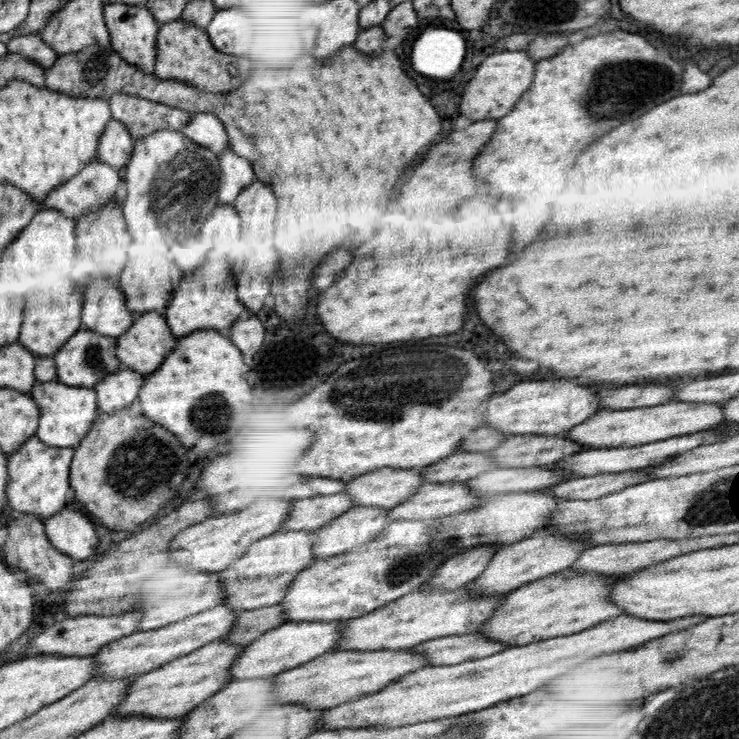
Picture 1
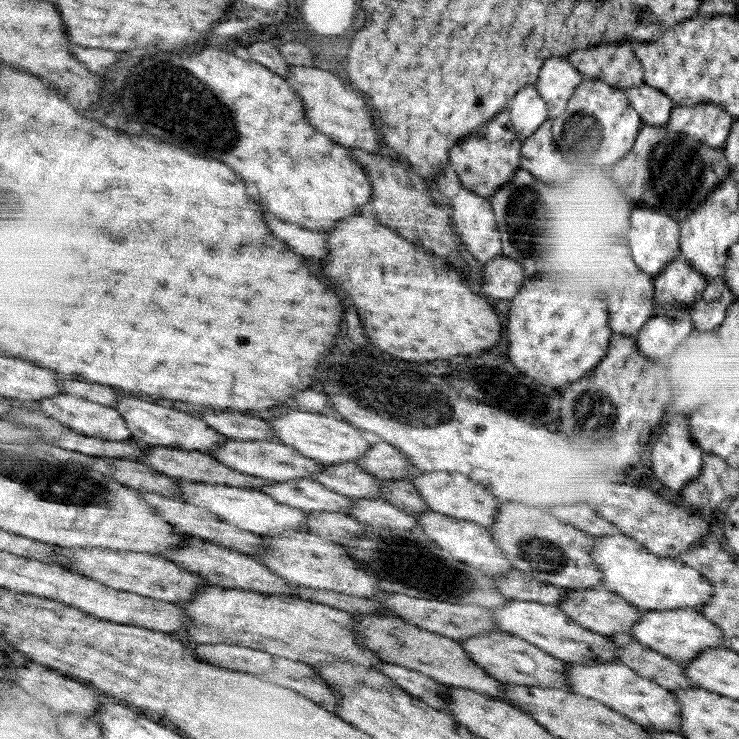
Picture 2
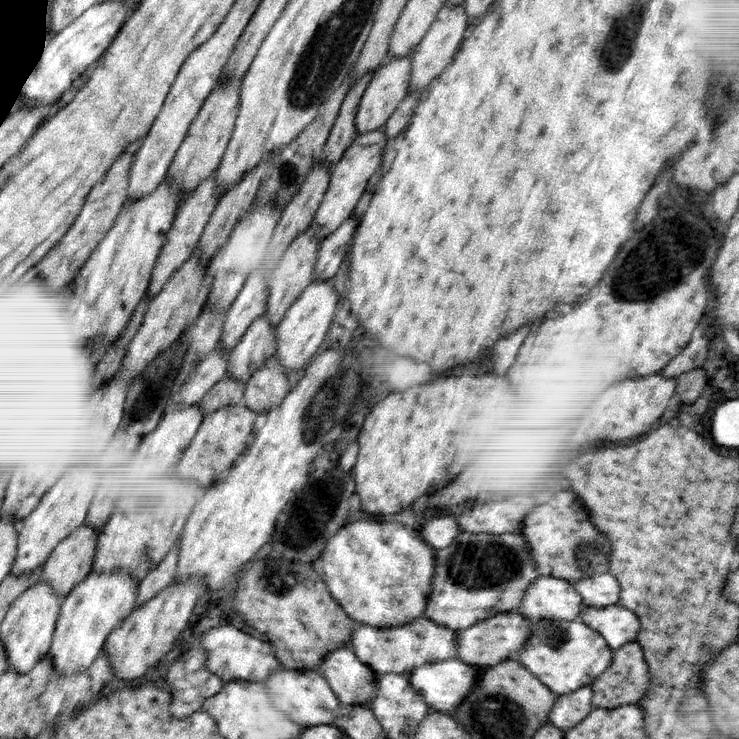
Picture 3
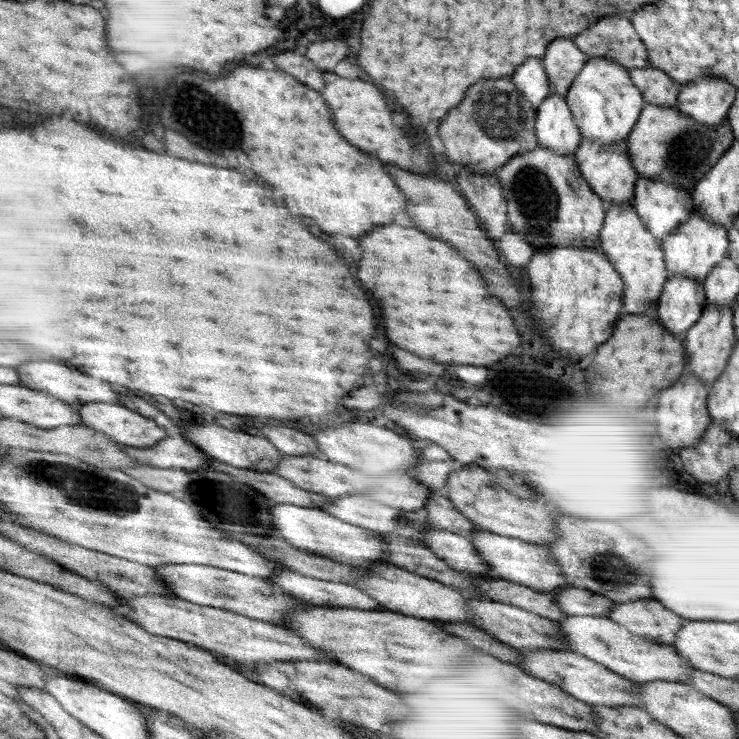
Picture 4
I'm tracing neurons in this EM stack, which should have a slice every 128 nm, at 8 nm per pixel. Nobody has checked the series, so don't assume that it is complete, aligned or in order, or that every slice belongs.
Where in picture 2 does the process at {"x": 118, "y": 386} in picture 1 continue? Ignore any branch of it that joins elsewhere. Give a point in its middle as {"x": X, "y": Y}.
{"x": 665, "y": 332}

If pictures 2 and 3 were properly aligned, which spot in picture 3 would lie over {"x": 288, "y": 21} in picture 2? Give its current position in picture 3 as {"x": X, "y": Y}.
{"x": 727, "y": 372}

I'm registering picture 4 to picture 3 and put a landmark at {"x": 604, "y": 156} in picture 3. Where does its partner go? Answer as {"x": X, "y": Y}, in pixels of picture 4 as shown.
{"x": 107, "y": 192}

